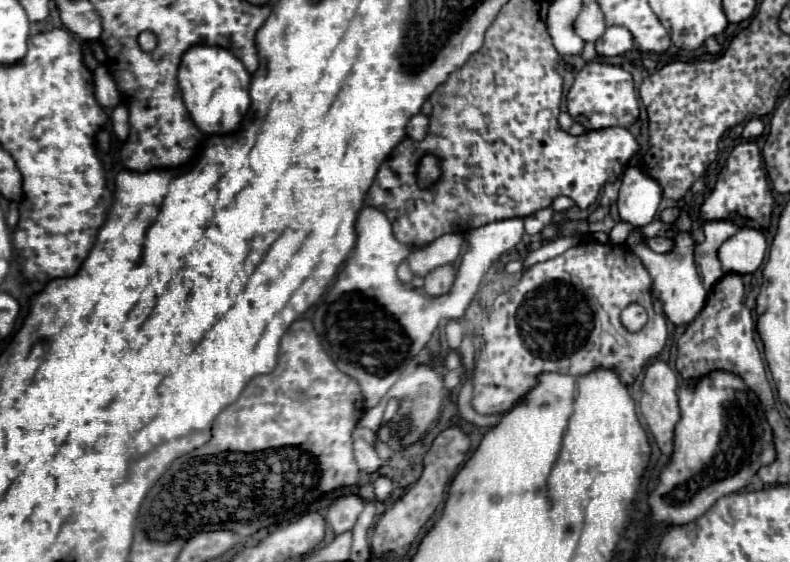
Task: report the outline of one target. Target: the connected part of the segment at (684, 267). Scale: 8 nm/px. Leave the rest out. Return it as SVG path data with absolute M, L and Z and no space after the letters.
M632 232L630 238L626 240L626 244L642 260L644 268L650 272L650 276L652 276L652 296L662 302L668 320L676 326L692 322L694 316L702 310L702 306L706 302L706 288L704 288L702 278L700 278L700 274L696 270L696 264L694 264L696 242L694 242L692 234L690 232L678 232L670 254L656 254L654 250L650 250L644 244L644 236L640 232Z

